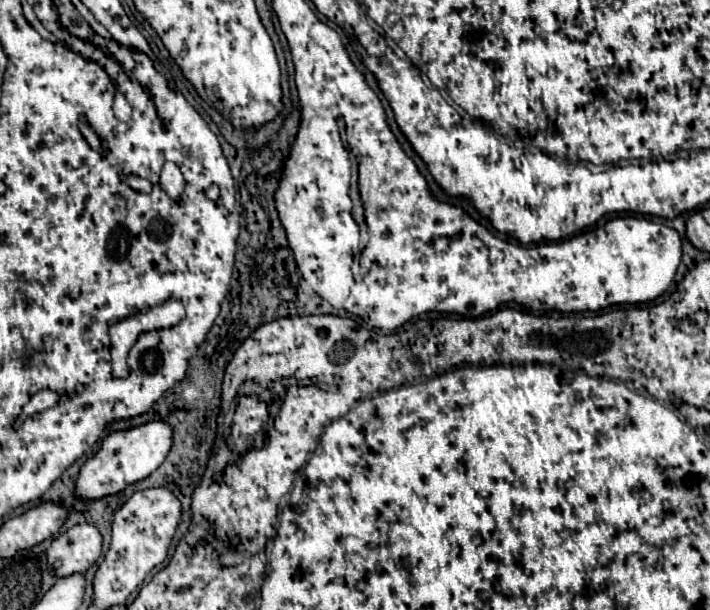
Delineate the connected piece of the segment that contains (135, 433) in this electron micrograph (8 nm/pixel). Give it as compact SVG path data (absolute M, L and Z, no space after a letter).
M150 421L126 431L114 431L104 441L94 457L90 457L76 481L76 495L82 499L100 499L104 495L120 493L124 485L146 479L152 471L156 471L164 457L168 455L174 441L174 431L166 421Z

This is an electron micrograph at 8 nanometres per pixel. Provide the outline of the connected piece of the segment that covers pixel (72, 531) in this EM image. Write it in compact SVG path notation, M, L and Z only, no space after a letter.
M90 523L74 525L68 531L54 537L48 547L48 567L60 575L72 575L76 571L88 571L102 553L102 535L98 527Z

